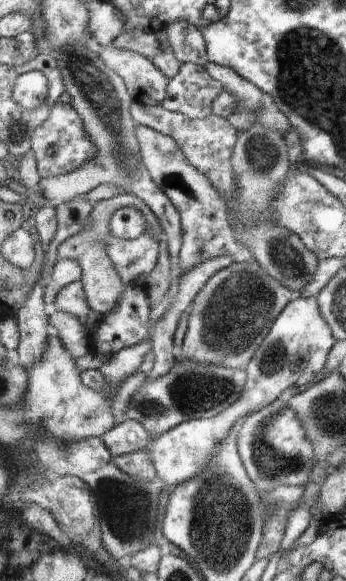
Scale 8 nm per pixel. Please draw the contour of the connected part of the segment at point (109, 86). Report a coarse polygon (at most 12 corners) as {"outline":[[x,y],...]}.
{"outline":[[81,43],[56,52],[97,154],[45,175],[63,203],[146,171],[124,80]]}

